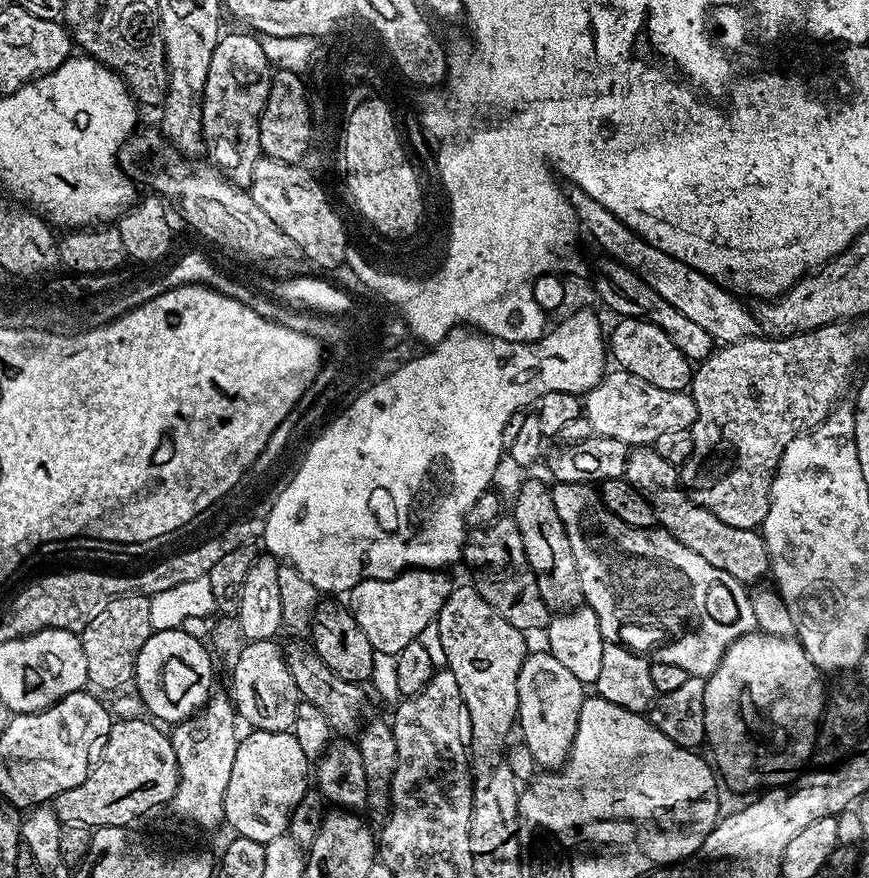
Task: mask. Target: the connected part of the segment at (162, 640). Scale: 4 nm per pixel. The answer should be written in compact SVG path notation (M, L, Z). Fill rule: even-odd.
M178 626L157 627L146 642L142 642L134 658L130 685L153 717L175 718L185 715L207 691L210 652L200 643L197 637L186 634Z

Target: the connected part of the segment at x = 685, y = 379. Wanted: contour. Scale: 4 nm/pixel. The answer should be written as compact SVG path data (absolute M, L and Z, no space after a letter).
M620 318L615 322L617 323L616 329L613 332L611 329L610 332L610 356L613 361L617 360L620 363L617 365L623 371L634 374L634 378L642 378L642 382L650 382L650 386L658 386L658 390L688 392L691 389L693 361L688 360L686 354L682 354L682 350L678 350L678 346L674 346L674 342L670 342L670 338L666 338L666 334L662 334L662 330L658 330L658 326L635 318Z

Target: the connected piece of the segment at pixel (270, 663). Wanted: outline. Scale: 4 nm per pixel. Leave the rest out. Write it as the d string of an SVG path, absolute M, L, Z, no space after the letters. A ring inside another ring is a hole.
M256 638L256 641L245 643L236 666L238 678L238 706L240 715L249 720L252 728L282 730L291 732L296 727L296 697L298 689L294 674L278 656L275 643L268 638Z

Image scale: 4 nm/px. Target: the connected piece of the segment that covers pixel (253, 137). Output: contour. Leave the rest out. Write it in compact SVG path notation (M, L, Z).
M232 32L229 36L228 33L221 35L218 46L214 46L214 58L210 58L210 74L206 74L202 122L204 123L204 146L207 155L209 157L212 155L211 163L229 182L247 189L252 182L254 166L262 159L260 115L266 106L266 98L270 94L270 82L274 68L268 63L260 40L255 35L244 32Z

